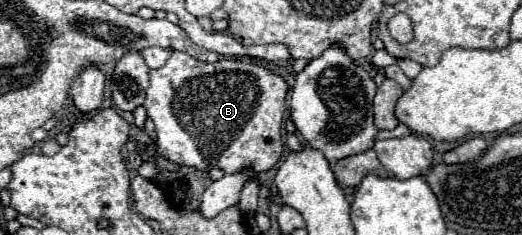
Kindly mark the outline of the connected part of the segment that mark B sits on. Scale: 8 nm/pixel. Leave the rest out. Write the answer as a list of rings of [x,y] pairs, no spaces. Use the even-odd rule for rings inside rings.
[[[175,51],[161,69],[151,71],[151,85],[145,97],[147,115],[153,119],[157,131],[153,143],[155,151],[171,163],[193,167],[197,171],[209,171],[209,167],[217,167],[225,173],[237,173],[247,167],[253,173],[269,171],[283,151],[281,121],[285,113],[285,95],[287,83],[261,65],[237,59],[203,63],[187,53]]]

